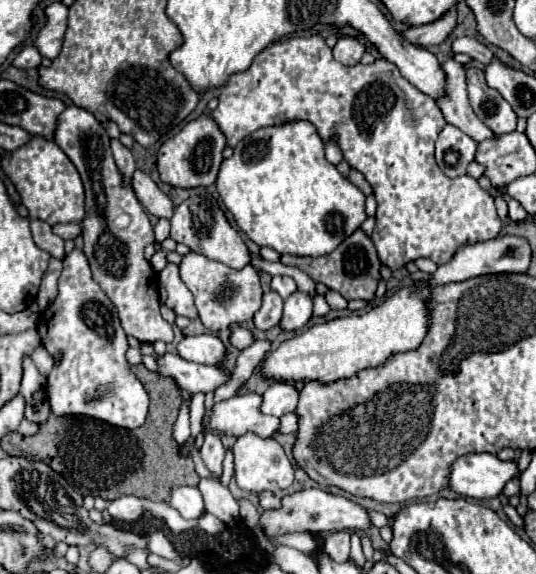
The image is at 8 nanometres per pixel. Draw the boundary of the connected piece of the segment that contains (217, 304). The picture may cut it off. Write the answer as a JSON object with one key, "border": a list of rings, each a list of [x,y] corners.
{"border":[[[188,252],[180,264],[180,278],[194,296],[202,324],[212,332],[228,330],[234,324],[252,320],[254,312],[262,306],[260,274],[250,264],[246,264],[240,270],[234,270],[218,260],[210,260],[202,256],[200,252]]]}

